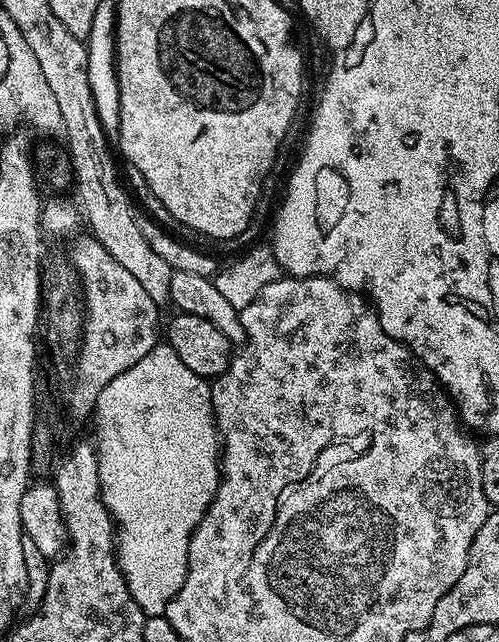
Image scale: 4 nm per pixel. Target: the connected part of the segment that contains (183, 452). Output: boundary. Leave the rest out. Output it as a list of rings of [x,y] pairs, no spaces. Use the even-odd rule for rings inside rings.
[[[166,342],[157,343],[156,347],[146,354],[130,370],[122,370],[96,403],[94,413],[96,419],[96,440],[94,447],[98,458],[98,478],[100,479],[100,496],[104,499],[104,505],[108,508],[112,516],[112,523],[116,530],[116,560],[120,564],[122,574],[126,578],[126,586],[138,602],[138,606],[143,610],[145,617],[162,616],[166,606],[182,590],[182,582],[186,582],[186,570],[188,569],[188,555],[190,554],[190,538],[196,533],[197,526],[202,522],[210,502],[216,499],[216,491],[220,485],[220,473],[222,471],[222,444],[218,439],[218,429],[216,421],[212,415],[212,389],[209,381],[205,377],[194,374],[194,370],[189,370],[186,362],[174,354],[174,350]]]

